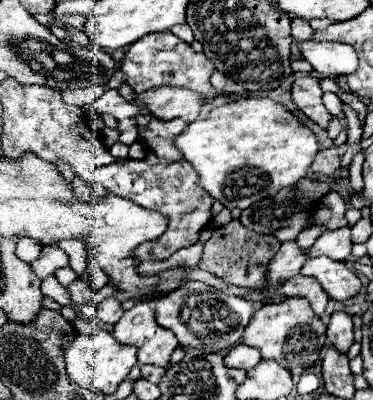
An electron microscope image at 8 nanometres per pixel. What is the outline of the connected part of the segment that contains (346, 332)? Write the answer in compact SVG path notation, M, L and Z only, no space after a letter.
M345 312L331 314L329 326L327 326L327 342L337 348L341 354L347 354L349 346L353 344L353 322L351 316Z

